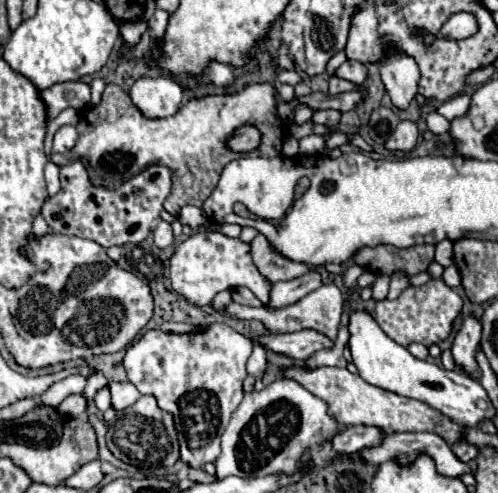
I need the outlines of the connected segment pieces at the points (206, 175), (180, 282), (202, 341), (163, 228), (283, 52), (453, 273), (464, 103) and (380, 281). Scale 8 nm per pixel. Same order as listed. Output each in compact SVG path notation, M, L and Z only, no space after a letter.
M252 83L238 93L226 95L206 95L200 99L190 99L178 109L176 115L166 119L148 119L130 101L130 95L120 85L106 85L102 101L82 111L76 147L64 155L50 155L56 165L64 165L74 159L86 157L88 173L96 185L116 187L136 173L144 171L148 165L166 165L172 171L174 189L182 189L184 205L202 205L212 189L216 187L222 169L240 153L232 153L224 141L240 125L252 123L262 133L262 143L256 149L262 157L282 155L282 143L286 137L286 125L278 115L278 97L274 85Z
M198 231L182 241L170 257L170 281L174 291L194 291L196 307L210 305L216 293L236 287L248 287L262 301L262 305L266 305L272 291L272 283L252 261L250 243L244 243L238 237L226 237L220 231Z
M216 323L216 325L212 325L206 333L184 333L184 335L176 335L176 333L164 333L164 331L158 331L158 329L156 329L156 331L146 331L138 341L134 341L134 343L126 349L124 369L126 369L126 373L128 373L130 383L134 383L142 395L154 395L154 397L158 399L160 409L164 409L164 411L168 411L168 413L174 415L176 429L178 429L178 437L180 437L180 455L182 455L182 461L186 461L190 467L204 467L206 463L214 463L214 461L218 459L218 455L220 455L220 437L222 437L222 433L224 433L224 429L226 429L226 425L228 425L228 421L230 421L232 411L234 411L234 409L240 405L240 401L242 401L242 381L244 381L244 377L246 377L246 359L250 357L252 347L254 347L252 339L244 337L242 333L230 329L230 327L224 325L224 323Z
M158 219L152 235L154 235L154 243L156 243L160 249L164 249L164 247L168 247L168 245L174 243L172 227L170 227L170 223L166 223L164 219Z
M282 43L280 49L278 49L278 65L282 69L294 69L294 61L290 59L290 51L288 51L286 43Z
M456 265L446 267L446 271L444 271L442 279L444 279L444 283L446 283L446 285L450 285L450 287L460 287L460 285L462 285L462 277L460 277L460 273L458 273Z
M460 93L460 95L456 95L456 97L452 97L452 99L448 99L446 103L442 103L436 111L440 113L440 115L444 115L446 119L456 119L456 117L462 117L466 111L468 111L468 107L470 107L470 95L466 95L466 93Z
M378 275L372 291L374 291L374 299L384 299L388 295L388 283L390 283L390 277L388 275Z

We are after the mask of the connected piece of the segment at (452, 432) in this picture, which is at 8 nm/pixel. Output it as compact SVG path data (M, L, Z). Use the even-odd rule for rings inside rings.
M292 365L282 371L284 379L298 381L302 387L306 387L312 395L320 397L328 405L330 417L334 417L342 425L378 425L386 433L396 431L434 431L442 435L448 443L460 441L460 429L462 425L456 425L448 421L440 411L428 407L422 401L408 399L402 395L396 395L392 391L386 391L382 387L366 383L358 373L350 373L348 369L340 367L306 367L306 365Z

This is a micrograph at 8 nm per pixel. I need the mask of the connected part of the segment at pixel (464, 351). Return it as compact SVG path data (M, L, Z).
M466 315L452 343L452 355L456 365L460 365L464 373L472 375L474 379L480 379L480 369L474 359L474 353L480 345L480 331L482 331L482 323L474 315Z

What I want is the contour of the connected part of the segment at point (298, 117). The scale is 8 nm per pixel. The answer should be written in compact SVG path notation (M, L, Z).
M298 103L298 105L294 107L294 121L296 121L298 125L310 121L310 117L312 117L312 109L310 109L306 103Z

